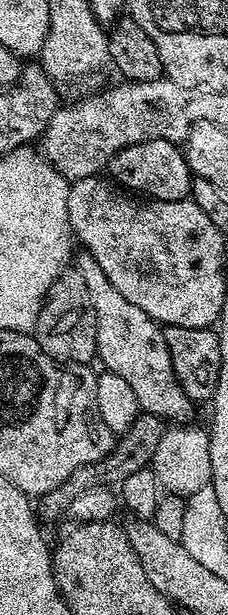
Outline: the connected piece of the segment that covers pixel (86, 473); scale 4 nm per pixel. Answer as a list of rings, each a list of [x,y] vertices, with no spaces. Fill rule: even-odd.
[[[140,411],[139,417],[133,422],[133,426],[116,439],[105,458],[75,468],[73,474],[69,474],[69,478],[65,478],[65,482],[61,482],[61,486],[53,486],[51,492],[46,492],[43,496],[38,497],[38,519],[46,522],[46,520],[55,520],[58,516],[66,517],[71,511],[73,501],[81,494],[86,494],[88,490],[97,490],[98,488],[118,489],[125,482],[125,478],[150,465],[153,454],[157,452],[157,442],[163,437],[164,431],[164,421],[153,414]]]

